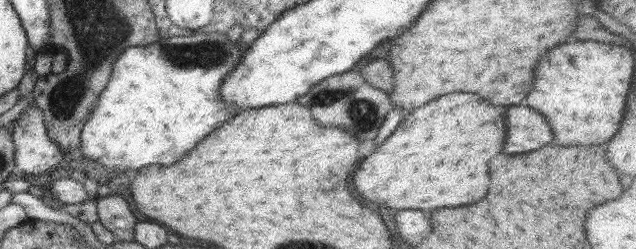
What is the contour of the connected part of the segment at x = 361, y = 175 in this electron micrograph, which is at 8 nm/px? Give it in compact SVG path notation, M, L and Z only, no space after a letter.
M444 94L430 100L406 116L382 146L360 162L352 186L368 202L394 210L456 208L476 202L490 184L486 162L502 148L502 110L474 94Z

